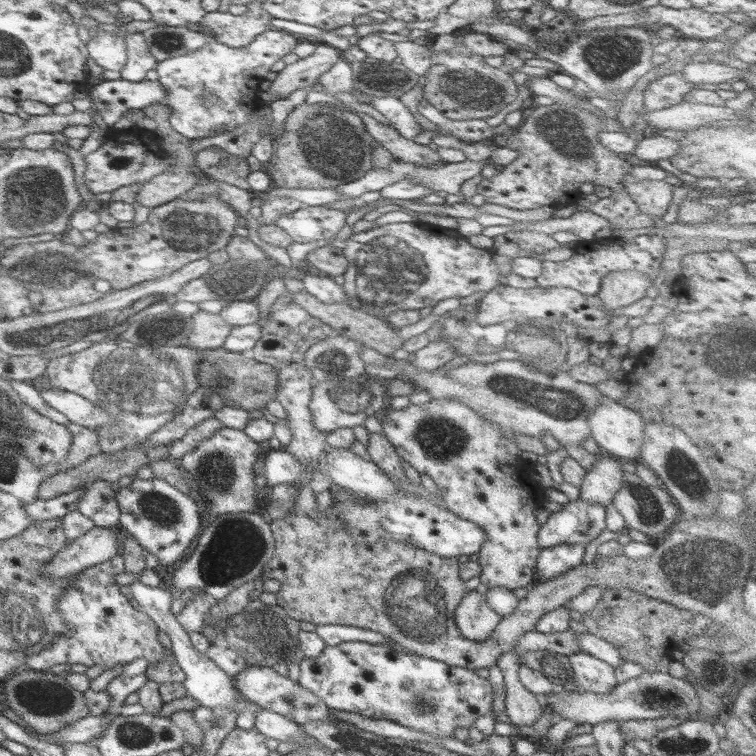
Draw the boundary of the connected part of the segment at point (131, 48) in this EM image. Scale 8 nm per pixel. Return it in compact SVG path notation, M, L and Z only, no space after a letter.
M126 33L123 40L126 46L126 64L120 71L121 80L143 81L145 73L155 69L157 63L147 49L147 43L141 33Z

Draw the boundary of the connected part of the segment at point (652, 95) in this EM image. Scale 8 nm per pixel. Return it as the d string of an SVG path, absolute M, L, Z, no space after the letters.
M681 72L649 82L642 91L643 112L662 110L681 102L682 95L692 90L692 85L684 80Z

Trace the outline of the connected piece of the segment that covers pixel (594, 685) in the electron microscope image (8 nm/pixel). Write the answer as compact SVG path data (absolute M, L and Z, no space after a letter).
M579 651L566 656L571 664L572 679L569 689L582 694L608 694L617 684L613 667L597 657Z

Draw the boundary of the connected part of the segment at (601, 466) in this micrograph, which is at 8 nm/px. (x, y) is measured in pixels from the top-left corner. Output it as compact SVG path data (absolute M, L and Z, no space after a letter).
M612 456L597 458L583 477L578 498L603 507L611 504L613 495L624 484L621 479L623 478L622 463L622 460Z

